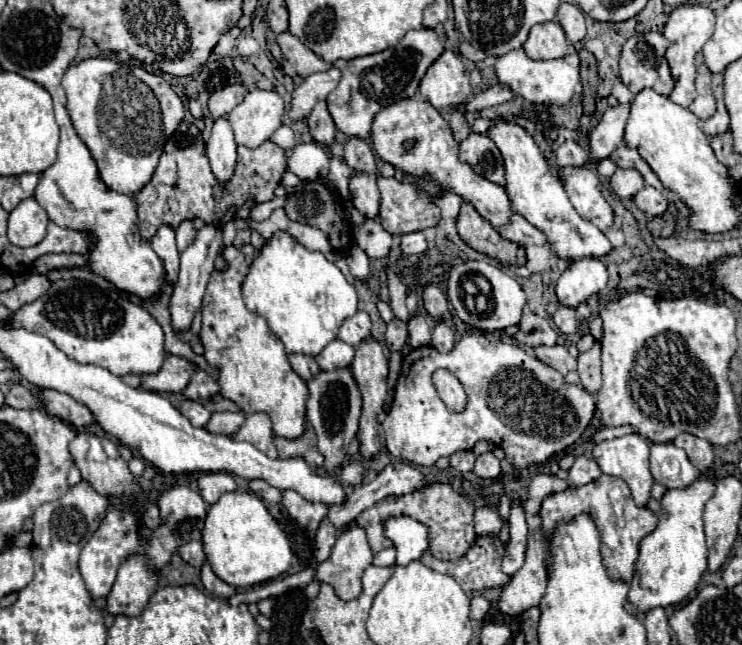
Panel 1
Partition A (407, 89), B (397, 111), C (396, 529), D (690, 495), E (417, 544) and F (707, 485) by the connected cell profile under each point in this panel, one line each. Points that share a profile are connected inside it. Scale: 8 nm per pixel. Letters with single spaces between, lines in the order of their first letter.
A
B
C E
D F

